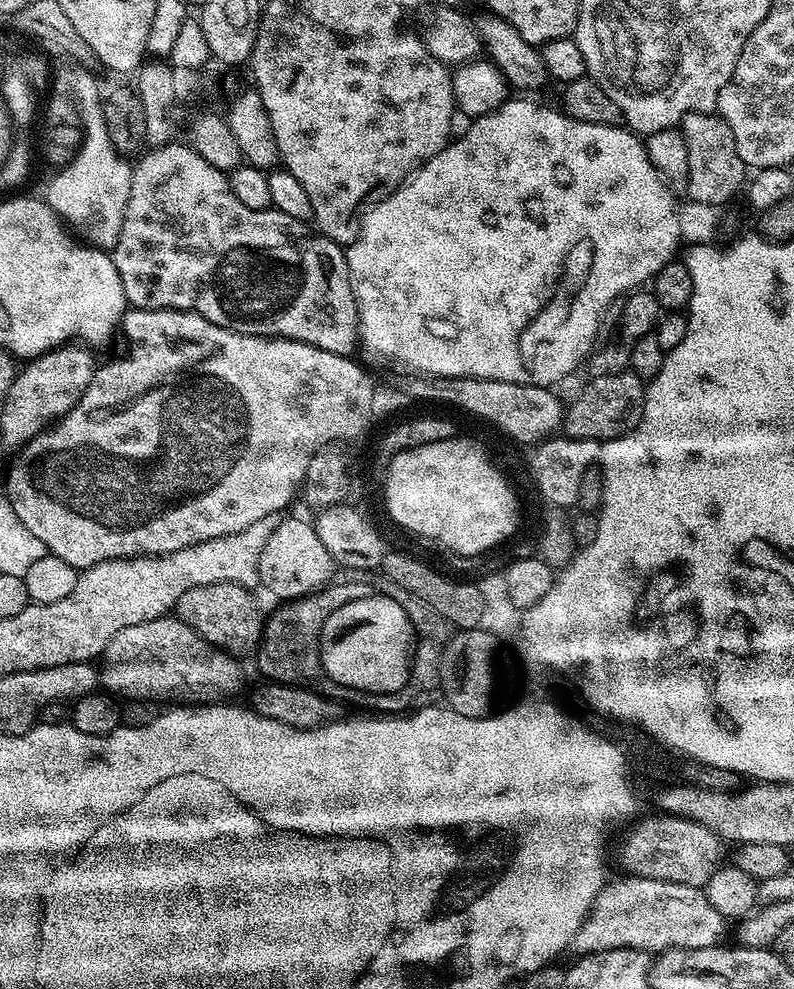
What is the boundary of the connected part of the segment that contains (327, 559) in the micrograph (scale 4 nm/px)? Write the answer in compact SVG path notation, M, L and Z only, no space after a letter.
M280 520L270 542L262 549L260 584L268 587L281 601L296 600L299 596L317 592L333 579L334 561L330 550L322 546L315 527L304 520Z

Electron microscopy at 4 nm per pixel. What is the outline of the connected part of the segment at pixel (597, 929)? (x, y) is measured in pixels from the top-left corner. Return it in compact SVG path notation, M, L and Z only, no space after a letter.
M629 875L596 897L574 941L577 953L638 948L659 954L668 948L715 948L724 936L726 918L708 900L707 891L690 885Z

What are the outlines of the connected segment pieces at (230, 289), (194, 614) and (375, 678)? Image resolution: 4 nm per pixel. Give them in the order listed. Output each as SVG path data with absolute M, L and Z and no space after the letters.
M173 142L162 148L145 151L140 161L135 161L130 182L130 198L126 202L126 214L122 218L122 230L118 242L110 249L118 278L122 278L122 290L132 308L146 310L166 310L177 308L183 312L197 312L202 318L223 328L240 332L244 336L275 336L286 340L298 340L301 344L318 346L330 354L348 356L352 347L358 344L358 321L356 319L356 299L352 293L352 283L348 277L348 258L345 249L330 238L321 236L311 223L290 218L290 214L270 207L266 210L250 210L230 190L228 176L222 170L210 166L202 154L198 154L187 143Z
M226 582L194 586L194 590L186 590L186 594L178 598L174 614L183 624L190 626L190 630L197 632L206 643L240 658L243 657L243 652L255 653L264 629L265 617L262 612L260 616L260 608L252 595L249 589Z
M369 594L335 610L327 618L320 640L321 662L332 684L386 695L406 686L416 642L406 610L389 596Z

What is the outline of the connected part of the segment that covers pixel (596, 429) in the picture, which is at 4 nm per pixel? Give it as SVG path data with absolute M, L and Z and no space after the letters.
M632 371L618 374L593 376L588 385L565 407L562 432L573 440L599 440L614 442L620 436L627 436L639 425L642 410L646 406L646 384Z

